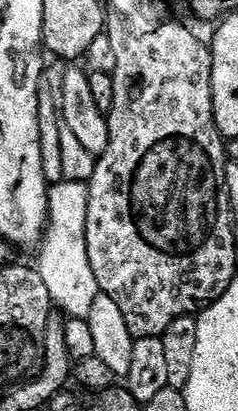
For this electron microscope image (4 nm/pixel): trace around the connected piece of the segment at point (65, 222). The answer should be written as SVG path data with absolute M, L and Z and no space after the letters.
M68 125L61 127L61 171L70 181L52 184L49 190L49 216L45 234L39 244L41 256L35 262L35 270L40 275L43 285L47 285L47 293L54 304L57 303L66 311L66 316L74 319L85 319L96 301L99 288L95 281L95 273L91 269L91 261L87 253L87 209L89 208L89 186L87 180L93 176L95 157L79 143Z

